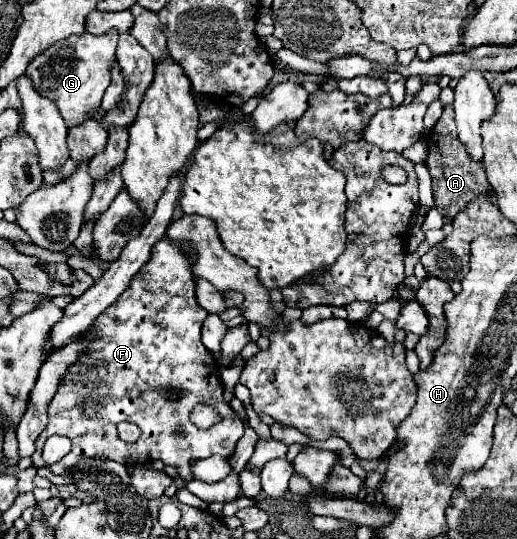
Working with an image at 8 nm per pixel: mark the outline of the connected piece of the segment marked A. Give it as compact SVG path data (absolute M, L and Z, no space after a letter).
M444 106L444 112L436 126L430 132L428 138L428 162L426 162L430 174L432 174L432 186L434 186L434 198L440 214L454 218L474 196L480 192L490 192L490 184L484 174L482 162L476 162L470 158L466 146L458 140L458 134L454 130L454 108Z

